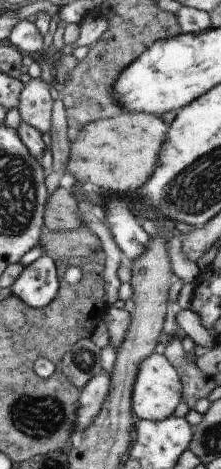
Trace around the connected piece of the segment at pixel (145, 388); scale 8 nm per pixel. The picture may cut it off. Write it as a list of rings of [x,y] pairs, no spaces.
[[[152,353],[136,369],[136,377],[132,383],[132,405],[130,405],[136,420],[162,421],[172,416],[181,400],[181,385],[174,367],[164,359],[163,355]]]

